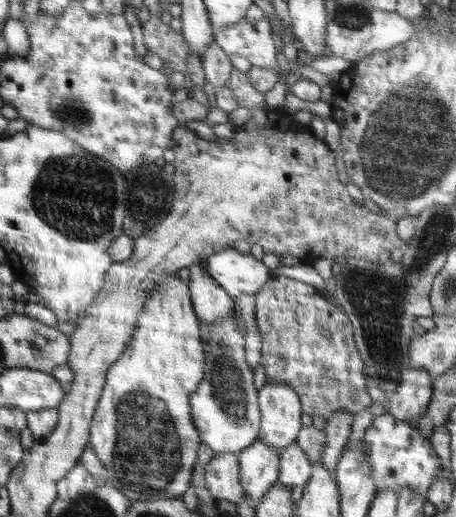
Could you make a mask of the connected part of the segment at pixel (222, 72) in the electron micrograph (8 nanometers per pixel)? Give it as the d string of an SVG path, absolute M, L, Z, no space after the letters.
M215 40L208 44L201 59L206 82L211 84L215 90L225 87L234 66Z

